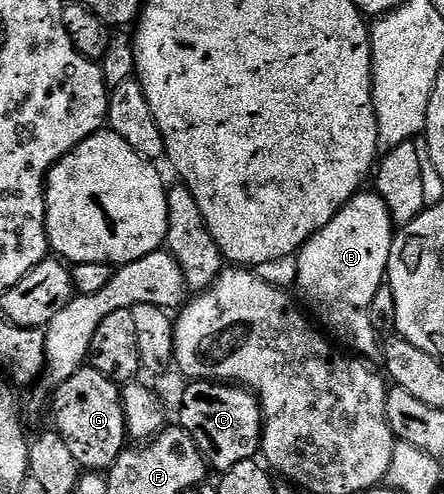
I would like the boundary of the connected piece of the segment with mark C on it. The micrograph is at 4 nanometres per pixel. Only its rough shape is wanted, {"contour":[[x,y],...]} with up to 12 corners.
{"contour":[[192,380],[178,427],[216,473],[254,460],[263,408],[250,388]]}

